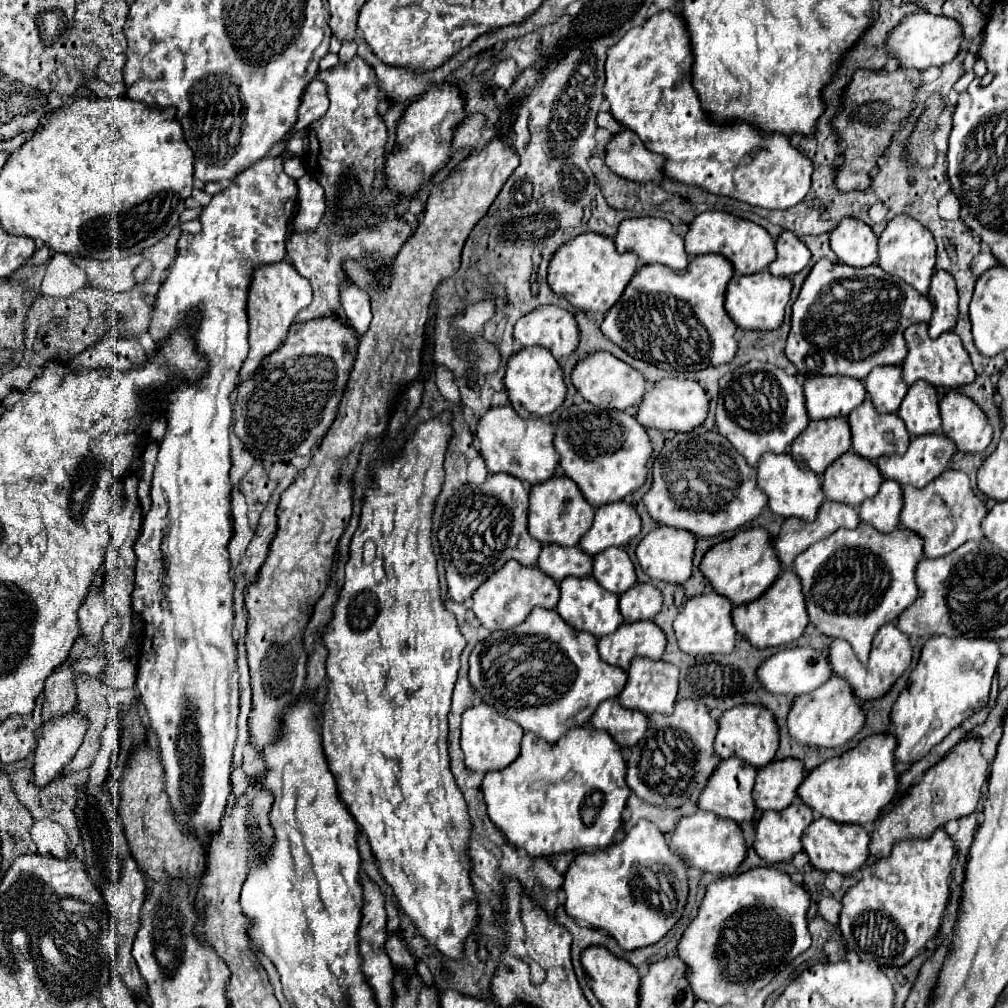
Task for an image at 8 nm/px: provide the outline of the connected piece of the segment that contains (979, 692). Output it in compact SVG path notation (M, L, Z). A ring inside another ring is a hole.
M933 636L923 646L919 662L891 710L891 734L897 738L895 760L903 764L921 760L965 718L987 706L999 658L999 646L991 640Z

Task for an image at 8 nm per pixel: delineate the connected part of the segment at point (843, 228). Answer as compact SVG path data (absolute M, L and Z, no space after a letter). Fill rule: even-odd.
M843 218L831 232L831 250L839 262L865 268L877 262L877 236L863 220Z

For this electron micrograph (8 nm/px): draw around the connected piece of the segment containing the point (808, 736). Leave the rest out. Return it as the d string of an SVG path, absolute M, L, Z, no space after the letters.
M839 676L829 678L821 688L817 688L807 696L797 696L787 716L791 740L795 740L801 746L821 746L821 748L843 746L863 728L863 722L865 716L857 698L851 692L851 686L847 684L847 680Z

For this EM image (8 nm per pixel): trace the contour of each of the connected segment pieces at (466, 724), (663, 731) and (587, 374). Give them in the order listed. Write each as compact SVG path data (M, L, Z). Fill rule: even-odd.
M485 702L467 708L463 712L463 722L461 722L461 750L465 754L465 766L481 774L507 768L519 756L519 744L523 734L525 732L523 728L519 728L519 724L505 718Z
M683 698L675 704L673 714L649 716L649 728L639 744L631 748L627 760L627 786L641 800L655 806L677 808L683 804L697 804L707 778L715 770L721 758L713 754L713 738L717 734L717 722L709 716L707 708L691 698ZM667 732L673 732L675 742L667 742Z
M593 352L587 358L579 360L577 366L573 368L571 382L587 402L595 404L597 408L617 408L617 410L637 406L647 388L647 382L635 368L621 362L609 352Z

